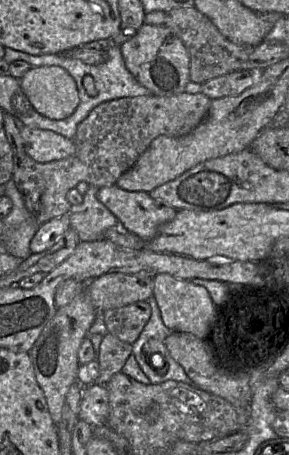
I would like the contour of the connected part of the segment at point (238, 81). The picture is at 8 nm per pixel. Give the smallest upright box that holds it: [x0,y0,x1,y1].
[201,70,263,100]

